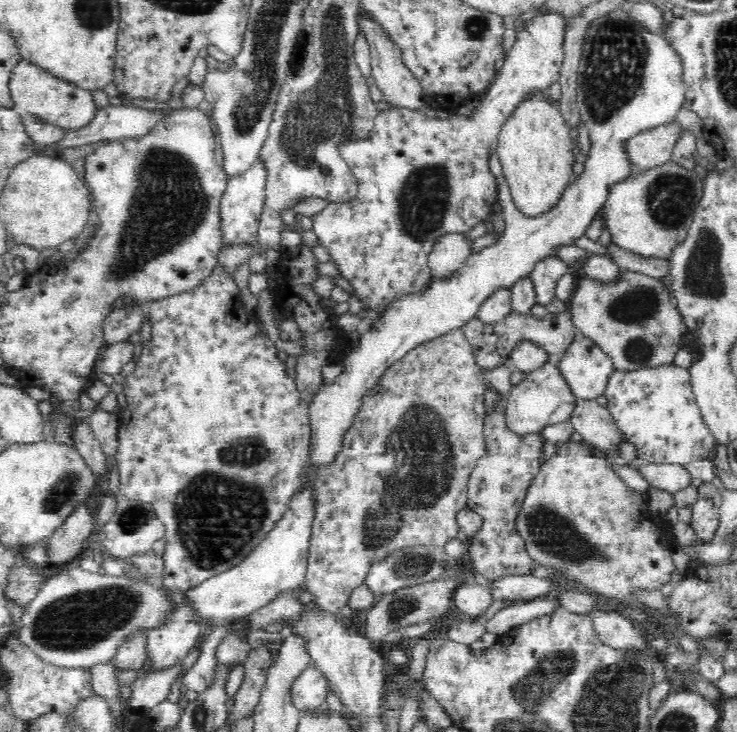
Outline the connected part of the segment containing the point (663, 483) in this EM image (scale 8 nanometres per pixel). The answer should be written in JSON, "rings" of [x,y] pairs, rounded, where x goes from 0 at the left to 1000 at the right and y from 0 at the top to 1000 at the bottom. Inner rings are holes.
{"rings":[[[909,633],[868,634],[862,643],[881,661],[904,672],[916,673],[939,661],[939,650],[928,635]]]}

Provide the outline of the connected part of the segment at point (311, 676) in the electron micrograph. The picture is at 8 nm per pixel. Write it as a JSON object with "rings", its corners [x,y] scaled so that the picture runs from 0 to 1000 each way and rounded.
{"rings":[[[422,908],[393,936],[393,960],[404,973],[441,964],[445,940],[442,925]]]}

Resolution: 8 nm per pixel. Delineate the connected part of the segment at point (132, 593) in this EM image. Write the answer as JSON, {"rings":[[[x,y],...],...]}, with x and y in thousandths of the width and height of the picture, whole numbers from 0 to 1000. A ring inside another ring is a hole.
{"rings":[[[103,775],[76,787],[62,788],[45,816],[28,831],[24,858],[14,858],[14,866],[7,872],[27,878],[62,907],[121,918],[134,908],[151,906],[178,872],[201,869],[209,858],[231,850],[231,842],[239,836],[239,831],[242,827],[236,821],[236,807],[231,807],[225,799],[202,798],[195,787],[187,790],[170,783],[151,787]]]}

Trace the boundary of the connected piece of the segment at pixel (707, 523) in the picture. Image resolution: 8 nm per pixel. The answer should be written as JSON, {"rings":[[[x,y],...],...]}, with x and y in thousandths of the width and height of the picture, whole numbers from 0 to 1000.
{"rings":[[[944,679],[940,689],[935,691],[935,709],[932,713],[944,727],[948,739],[969,740],[966,731],[974,710],[973,695],[963,680]]]}

